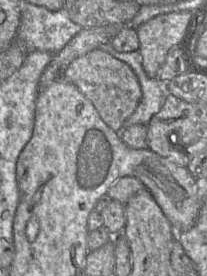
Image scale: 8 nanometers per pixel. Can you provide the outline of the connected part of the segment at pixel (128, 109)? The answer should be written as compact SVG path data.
M94 49L73 60L62 77L74 84L92 102L101 119L113 131L121 129L137 108L142 96L138 78L131 67L102 49Z

